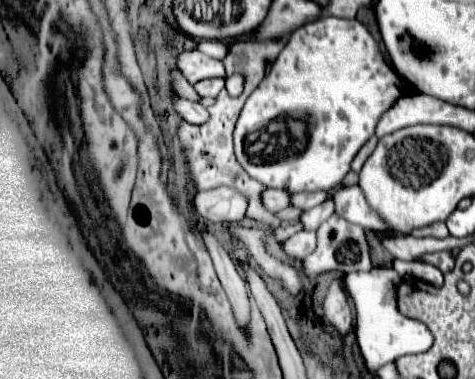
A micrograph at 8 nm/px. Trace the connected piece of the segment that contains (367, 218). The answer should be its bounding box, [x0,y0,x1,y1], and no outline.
[334,184,390,232]

